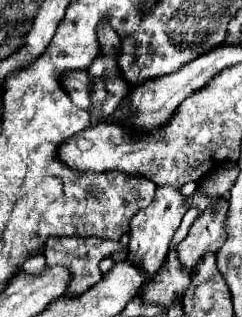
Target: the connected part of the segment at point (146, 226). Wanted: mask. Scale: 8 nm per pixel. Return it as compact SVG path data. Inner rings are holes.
M164 185L164 187L156 187L156 197L152 199L152 203L144 209L138 211L132 217L130 223L130 243L128 243L128 259L136 261L142 265L142 271L146 273L146 281L144 281L139 294L142 293L144 285L152 279L152 275L156 273L156 267L160 267L160 263L164 261L164 255L168 253L170 241L176 233L176 229L180 227L180 221L184 217L184 213L188 211L188 203L186 197L182 195L178 185Z

